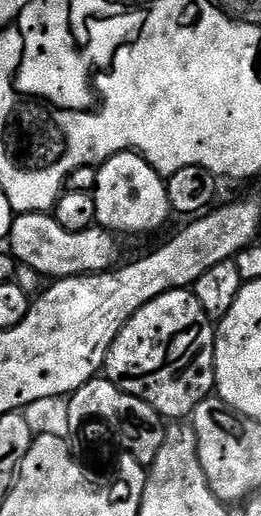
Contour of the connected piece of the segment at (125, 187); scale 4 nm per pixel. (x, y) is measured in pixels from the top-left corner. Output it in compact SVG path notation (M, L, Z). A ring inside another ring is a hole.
M121 152L108 158L98 168L98 177L93 193L96 202L97 227L105 228L111 234L127 232L130 236L142 236L145 232L158 232L172 217L166 180L137 152Z

